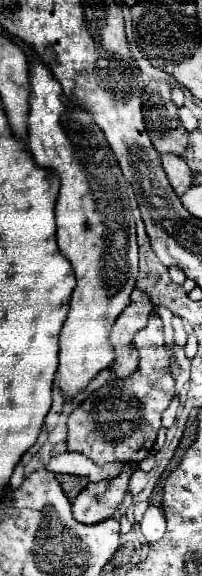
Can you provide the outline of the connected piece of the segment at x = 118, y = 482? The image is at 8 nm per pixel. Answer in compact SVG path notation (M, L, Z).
M123 467L113 479L89 483L73 501L73 517L85 525L115 517L129 491L129 479L133 473L133 467Z

